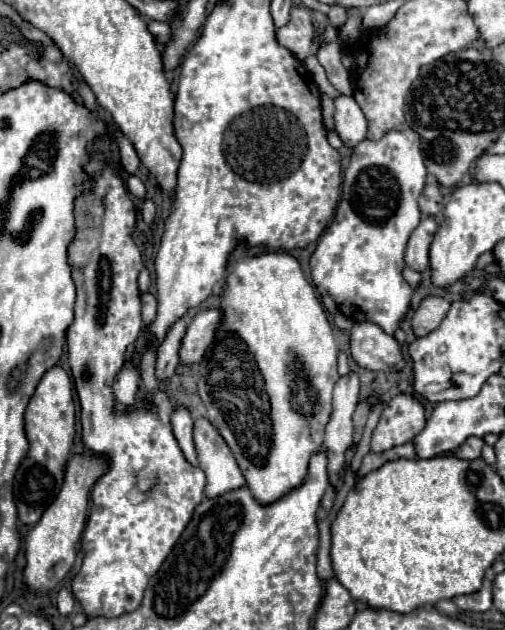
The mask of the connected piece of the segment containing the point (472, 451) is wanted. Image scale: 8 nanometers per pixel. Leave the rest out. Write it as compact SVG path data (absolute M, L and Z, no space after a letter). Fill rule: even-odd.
M472 437L472 439L466 439L466 443L460 449L456 449L454 453L450 453L450 455L462 457L462 459L480 459L480 453L482 453L484 445L486 445L484 439Z

